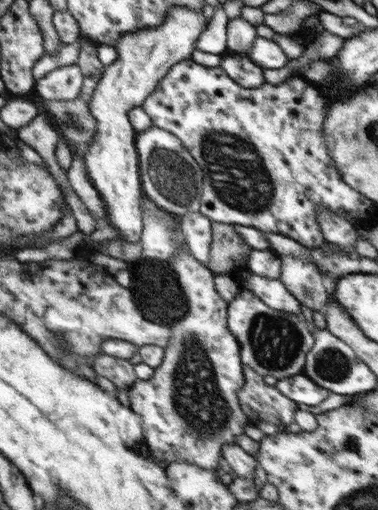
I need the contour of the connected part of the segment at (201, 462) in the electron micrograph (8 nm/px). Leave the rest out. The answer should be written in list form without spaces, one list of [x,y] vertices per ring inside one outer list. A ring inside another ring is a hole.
[[[186,246],[169,259],[182,290],[185,310],[182,318],[170,326],[170,339],[166,342],[161,364],[153,370],[149,380],[135,380],[126,390],[127,398],[130,409],[141,421],[144,444],[151,456],[167,463],[184,460],[203,470],[220,473],[219,456],[223,446],[234,442],[235,436],[241,436],[247,426],[246,414],[235,396],[243,385],[241,346],[227,326],[228,303],[213,288],[215,274],[199,263]]]

